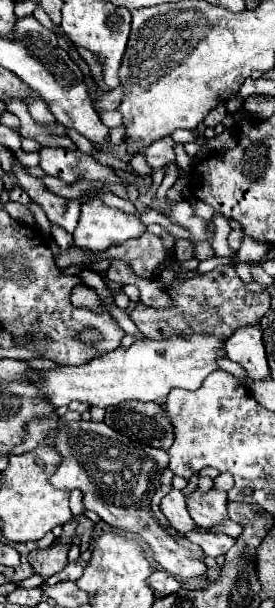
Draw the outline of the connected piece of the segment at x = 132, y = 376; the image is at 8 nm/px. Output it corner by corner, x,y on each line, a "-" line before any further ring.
167,338
167,340
137,340
131,348
117,348
103,358
95,358
83,366
59,366
55,370
33,372
31,380
43,380
41,396
49,398
53,406
67,406
71,400
87,402
89,406
107,408
121,400
163,402
171,388
197,390
209,372
217,370
215,360
225,356
225,344
219,338

